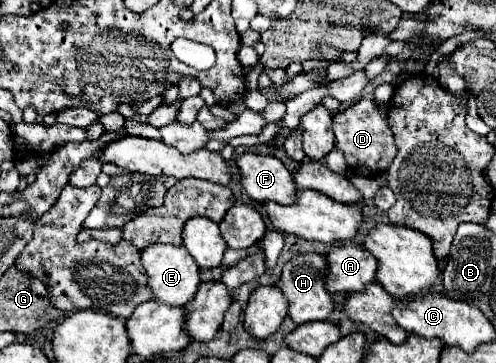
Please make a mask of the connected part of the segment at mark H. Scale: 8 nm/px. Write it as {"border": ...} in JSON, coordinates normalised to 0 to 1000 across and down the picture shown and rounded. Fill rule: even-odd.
{"border":[[[601,700],[585,722],[577,722],[556,788],[577,815],[581,871],[597,893],[613,893],[613,887],[629,887],[629,882],[657,882],[661,865],[669,860],[673,837],[669,837],[665,810],[653,793],[657,755],[661,755],[661,727],[657,727],[657,711],[649,700]]]}

